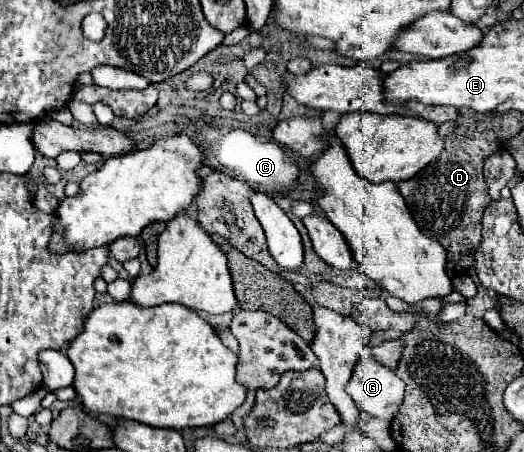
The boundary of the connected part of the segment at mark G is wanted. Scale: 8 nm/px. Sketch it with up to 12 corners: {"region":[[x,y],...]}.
{"region":[[371,356],[359,358],[345,392],[359,410],[393,420],[405,384]]}

